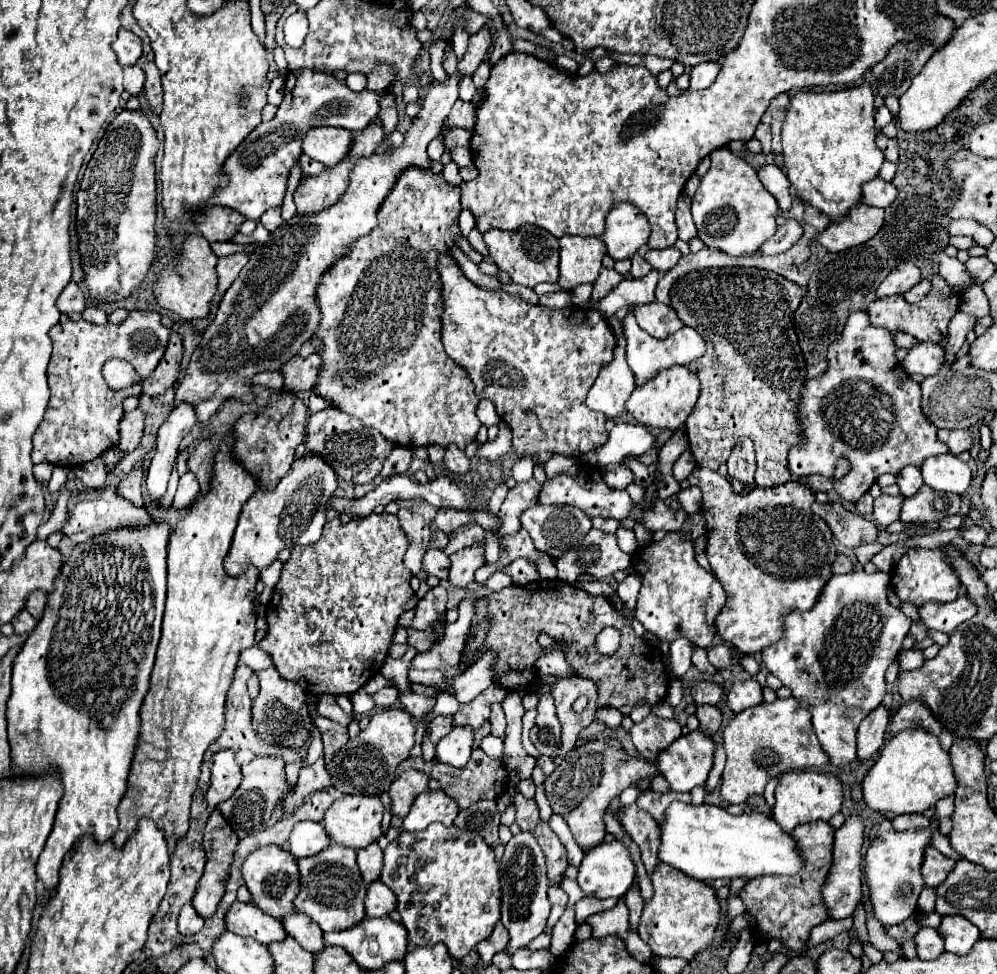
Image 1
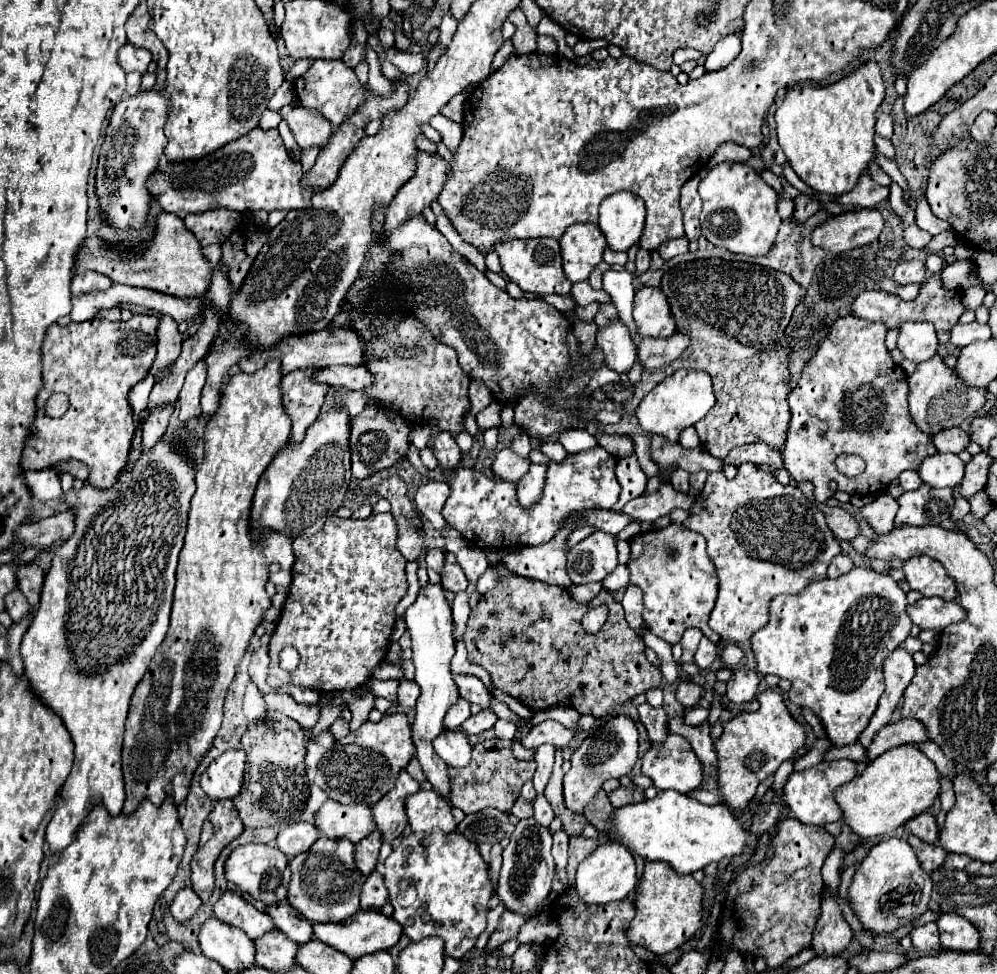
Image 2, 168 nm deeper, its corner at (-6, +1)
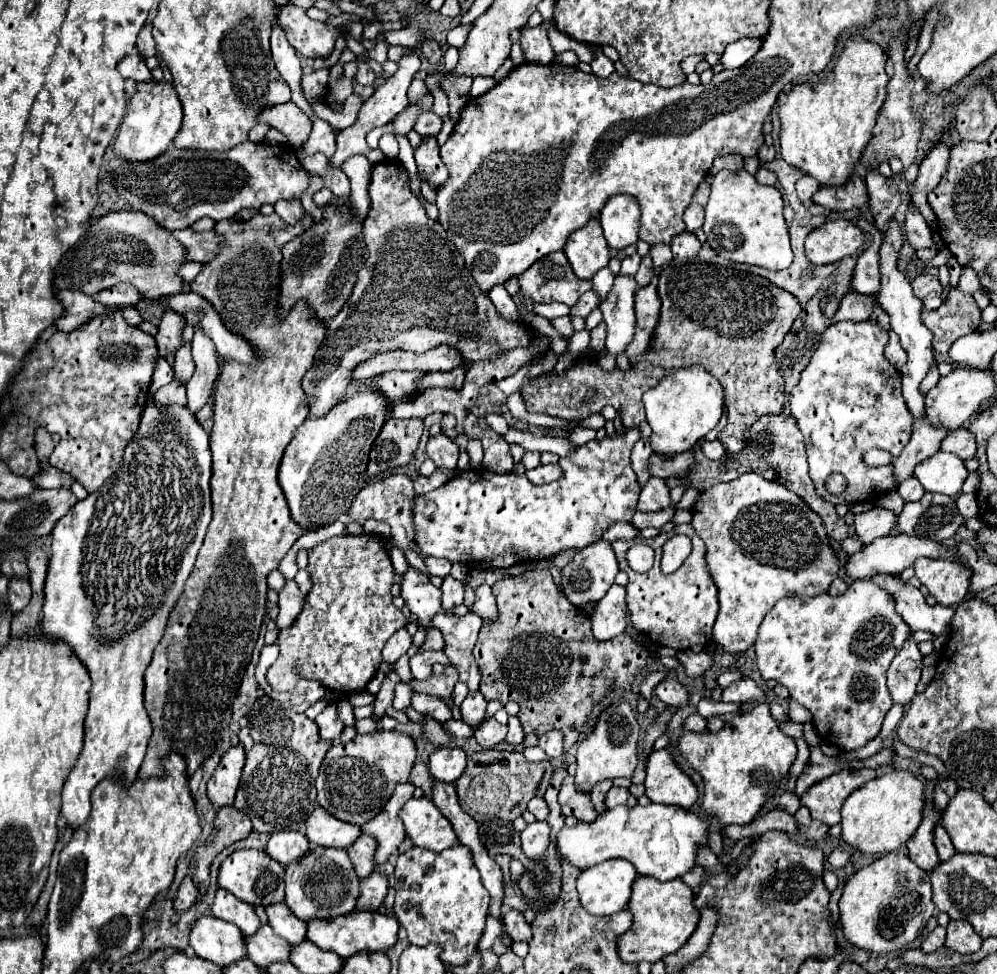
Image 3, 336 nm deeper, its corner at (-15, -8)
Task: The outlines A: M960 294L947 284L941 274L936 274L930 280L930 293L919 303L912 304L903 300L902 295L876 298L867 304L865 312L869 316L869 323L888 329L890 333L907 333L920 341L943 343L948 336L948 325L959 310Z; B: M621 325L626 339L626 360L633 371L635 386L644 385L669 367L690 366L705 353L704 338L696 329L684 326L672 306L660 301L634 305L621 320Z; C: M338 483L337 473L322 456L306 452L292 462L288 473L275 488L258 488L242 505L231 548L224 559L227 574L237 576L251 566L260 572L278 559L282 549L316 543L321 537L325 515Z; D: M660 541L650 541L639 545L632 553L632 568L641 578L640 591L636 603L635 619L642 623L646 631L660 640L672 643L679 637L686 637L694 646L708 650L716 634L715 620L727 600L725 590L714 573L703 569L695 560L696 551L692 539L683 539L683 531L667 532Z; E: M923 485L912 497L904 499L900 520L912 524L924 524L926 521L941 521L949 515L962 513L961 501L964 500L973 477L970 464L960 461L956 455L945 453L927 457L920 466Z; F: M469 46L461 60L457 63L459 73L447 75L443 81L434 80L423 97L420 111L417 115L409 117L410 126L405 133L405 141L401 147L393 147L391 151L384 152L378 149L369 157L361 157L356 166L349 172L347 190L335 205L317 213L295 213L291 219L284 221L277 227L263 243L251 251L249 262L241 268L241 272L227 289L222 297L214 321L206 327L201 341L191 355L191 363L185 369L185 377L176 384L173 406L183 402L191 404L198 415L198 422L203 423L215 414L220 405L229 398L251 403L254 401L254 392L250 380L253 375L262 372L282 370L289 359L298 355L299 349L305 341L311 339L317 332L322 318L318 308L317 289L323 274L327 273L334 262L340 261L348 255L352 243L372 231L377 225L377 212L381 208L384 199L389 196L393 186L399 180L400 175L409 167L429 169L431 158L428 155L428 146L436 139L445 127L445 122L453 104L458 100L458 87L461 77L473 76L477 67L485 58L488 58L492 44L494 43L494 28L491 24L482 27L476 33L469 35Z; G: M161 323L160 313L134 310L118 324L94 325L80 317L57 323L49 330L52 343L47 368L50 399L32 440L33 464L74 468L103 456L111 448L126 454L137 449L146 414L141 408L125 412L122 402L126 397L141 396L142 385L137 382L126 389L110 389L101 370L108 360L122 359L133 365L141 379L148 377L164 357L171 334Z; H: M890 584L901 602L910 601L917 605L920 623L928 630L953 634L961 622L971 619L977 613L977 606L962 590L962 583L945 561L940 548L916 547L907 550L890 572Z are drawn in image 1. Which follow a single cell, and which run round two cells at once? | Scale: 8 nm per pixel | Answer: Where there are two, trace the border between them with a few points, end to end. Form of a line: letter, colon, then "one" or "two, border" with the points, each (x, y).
A: one
B: two, border (631, 309), (638, 326), (658, 339), (665, 338), (673, 331), (684, 326)
C: one
D: one
E: two, border (923, 484), (938, 491), (955, 492), (963, 497)
F: one
G: two, border (126, 412), (121, 417), (119, 438), (114, 447)
H: two, border (962, 590), (949, 602), (927, 601), (919, 608)

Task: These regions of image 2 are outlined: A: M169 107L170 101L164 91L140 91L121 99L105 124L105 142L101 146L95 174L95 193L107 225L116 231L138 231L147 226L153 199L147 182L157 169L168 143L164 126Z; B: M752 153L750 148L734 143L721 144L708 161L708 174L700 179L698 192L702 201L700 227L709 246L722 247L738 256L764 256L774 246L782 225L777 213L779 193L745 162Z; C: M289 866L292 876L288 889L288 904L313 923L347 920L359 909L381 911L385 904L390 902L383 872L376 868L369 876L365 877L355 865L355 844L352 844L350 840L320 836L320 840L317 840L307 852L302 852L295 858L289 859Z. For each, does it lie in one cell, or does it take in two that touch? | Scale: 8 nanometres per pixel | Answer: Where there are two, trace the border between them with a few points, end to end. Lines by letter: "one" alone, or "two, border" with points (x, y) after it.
A: one
B: two, border (744, 163), (723, 160), (708, 168)
C: two, border (366, 877), (360, 891), (360, 908)

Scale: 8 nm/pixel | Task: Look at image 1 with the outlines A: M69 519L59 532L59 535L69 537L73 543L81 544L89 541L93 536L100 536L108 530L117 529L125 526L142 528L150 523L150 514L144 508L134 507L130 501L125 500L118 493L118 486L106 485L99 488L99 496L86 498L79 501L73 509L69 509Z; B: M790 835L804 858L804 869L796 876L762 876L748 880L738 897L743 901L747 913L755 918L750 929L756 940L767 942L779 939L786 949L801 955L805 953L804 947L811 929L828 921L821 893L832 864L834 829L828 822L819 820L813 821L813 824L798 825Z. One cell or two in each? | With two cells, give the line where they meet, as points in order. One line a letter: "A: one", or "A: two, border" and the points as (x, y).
A: one
B: one

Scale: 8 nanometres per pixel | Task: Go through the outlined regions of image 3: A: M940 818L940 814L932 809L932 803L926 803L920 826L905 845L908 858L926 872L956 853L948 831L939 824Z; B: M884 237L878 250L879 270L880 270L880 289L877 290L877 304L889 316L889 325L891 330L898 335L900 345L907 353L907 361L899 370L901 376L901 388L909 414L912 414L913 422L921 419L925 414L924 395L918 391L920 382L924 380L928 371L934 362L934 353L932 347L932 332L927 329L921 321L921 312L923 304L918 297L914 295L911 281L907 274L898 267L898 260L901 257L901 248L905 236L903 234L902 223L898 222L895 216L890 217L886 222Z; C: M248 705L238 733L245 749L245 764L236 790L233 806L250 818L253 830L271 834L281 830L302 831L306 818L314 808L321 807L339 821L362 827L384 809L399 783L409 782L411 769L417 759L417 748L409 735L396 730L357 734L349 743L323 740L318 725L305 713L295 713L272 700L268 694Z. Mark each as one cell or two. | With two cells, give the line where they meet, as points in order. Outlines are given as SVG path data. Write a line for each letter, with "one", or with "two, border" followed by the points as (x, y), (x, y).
A: two, border (938, 823), (933, 831), (933, 845), (937, 857), (941, 861)
B: one
C: two, border (333, 742), (323, 756), (314, 779), (315, 801), (317, 805)

